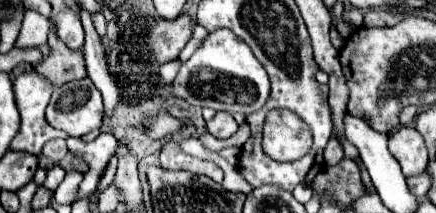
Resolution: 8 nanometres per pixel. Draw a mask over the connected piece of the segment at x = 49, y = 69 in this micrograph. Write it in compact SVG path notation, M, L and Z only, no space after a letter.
M53 24L50 25L48 45L51 46L51 54L35 66L35 72L41 76L47 76L53 86L63 86L71 80L85 78L85 62L81 50L67 48L56 35Z

